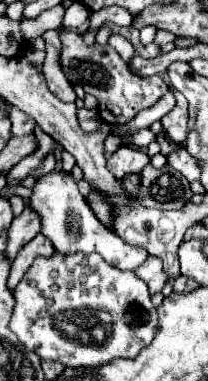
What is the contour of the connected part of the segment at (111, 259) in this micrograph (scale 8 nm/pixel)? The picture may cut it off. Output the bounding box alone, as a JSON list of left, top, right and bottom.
[31,171,149,271]

